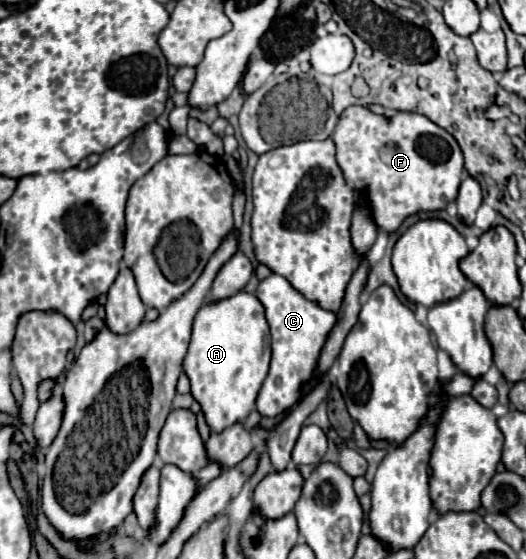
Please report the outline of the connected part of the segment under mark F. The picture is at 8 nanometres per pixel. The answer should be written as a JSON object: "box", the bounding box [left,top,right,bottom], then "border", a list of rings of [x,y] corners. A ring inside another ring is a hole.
{"box":[333,106,464,232],"border":[[[351,106],[341,114],[333,142],[337,146],[337,162],[347,182],[357,192],[367,194],[367,202],[371,202],[371,210],[375,210],[375,222],[379,222],[379,228],[387,232],[395,232],[401,226],[401,222],[415,212],[443,210],[447,208],[449,196],[451,200],[457,198],[464,169],[463,152],[457,140],[447,130],[431,122],[427,116],[411,112],[395,112],[389,118],[385,118],[373,114],[369,108]]]}

